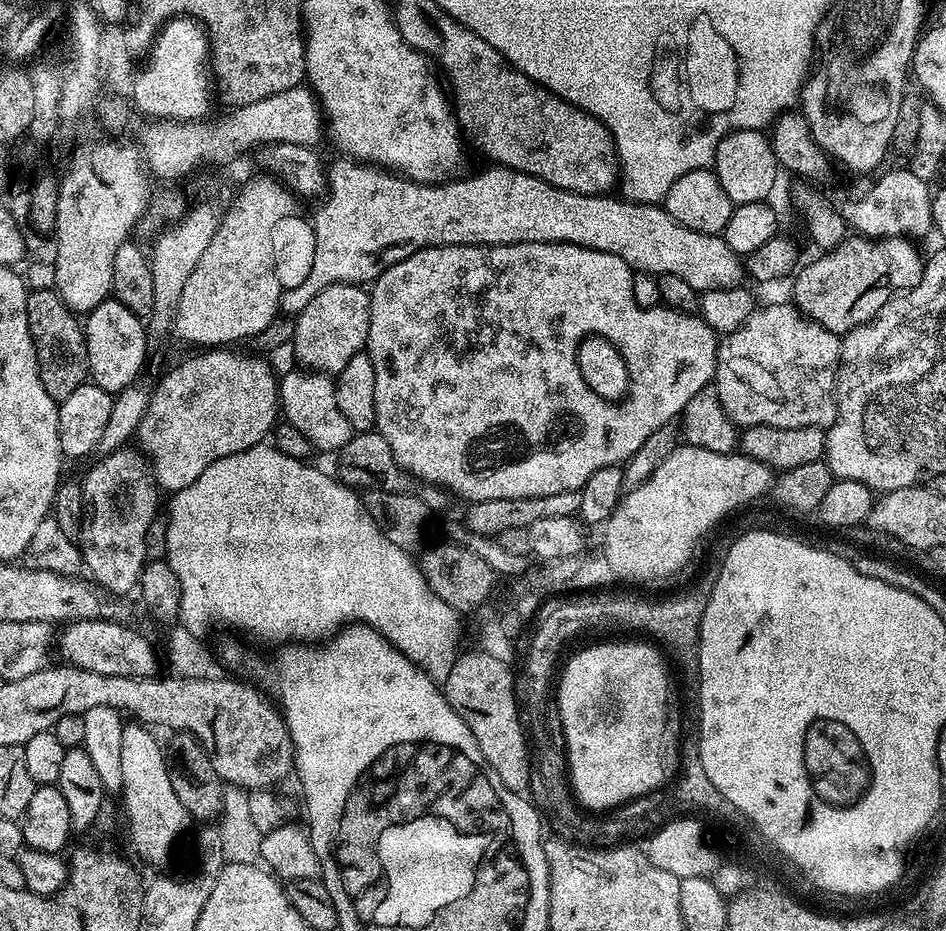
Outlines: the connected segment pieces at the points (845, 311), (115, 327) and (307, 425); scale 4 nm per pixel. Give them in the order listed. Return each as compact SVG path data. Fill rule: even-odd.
M856 234L851 238L853 240L841 239L833 252L808 265L805 263L791 281L791 299L796 307L826 330L837 334L854 330L871 320L886 301L918 286L926 263L925 257L920 257L919 250L912 245L915 243L903 236L869 238Z
M115 298L104 300L94 311L87 313L82 324L86 354L88 355L88 375L91 383L102 390L119 394L133 383L140 368L145 367L147 355L146 324Z
M292 372L278 384L278 404L281 415L312 444L315 451L338 452L354 435L346 418L337 408L335 383L323 373Z

